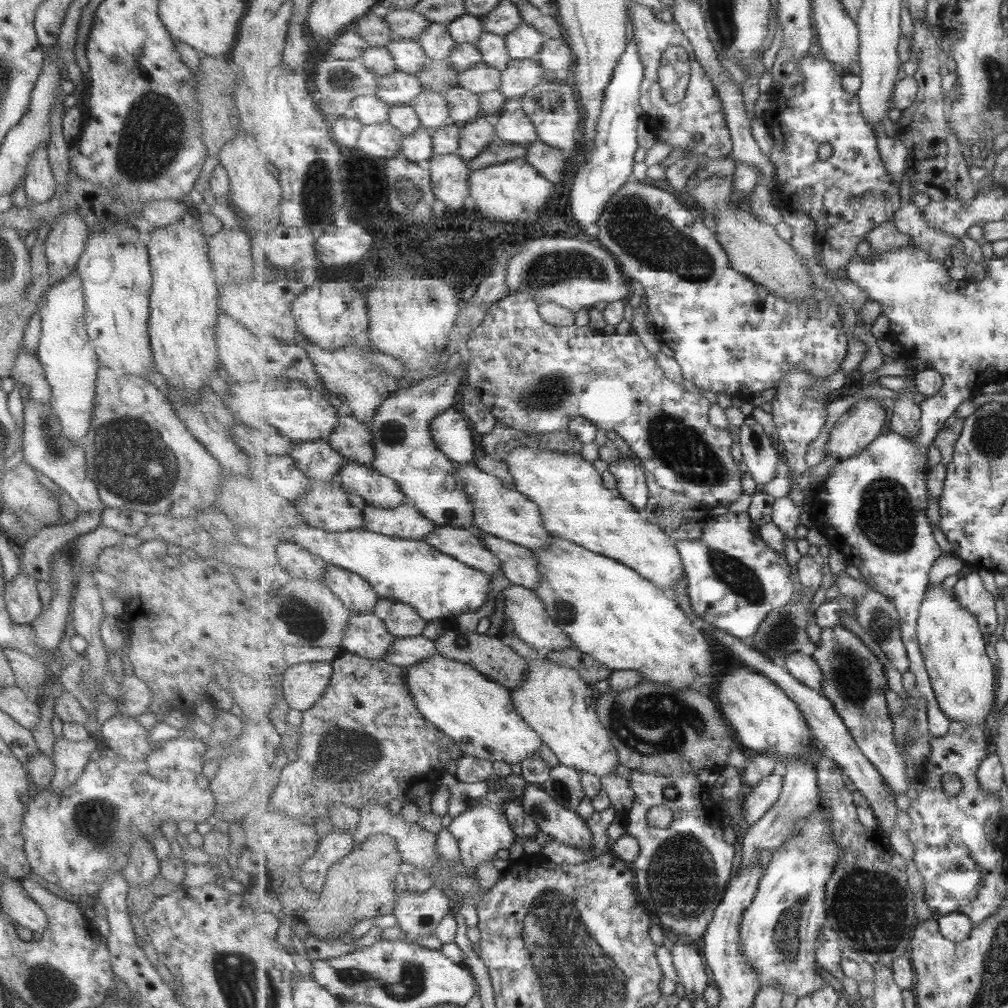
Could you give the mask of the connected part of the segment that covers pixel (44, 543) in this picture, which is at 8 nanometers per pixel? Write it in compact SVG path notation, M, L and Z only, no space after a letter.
M79 511L72 521L41 527L18 551L21 572L36 581L48 581L53 554L57 554L63 545L70 544L81 534L93 530L99 522L100 512Z

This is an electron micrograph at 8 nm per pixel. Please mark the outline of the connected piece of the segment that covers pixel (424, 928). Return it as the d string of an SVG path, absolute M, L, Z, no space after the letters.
M433 886L427 892L407 891L398 894L392 914L397 918L402 932L410 939L433 936L443 919L451 914L451 900L443 888Z

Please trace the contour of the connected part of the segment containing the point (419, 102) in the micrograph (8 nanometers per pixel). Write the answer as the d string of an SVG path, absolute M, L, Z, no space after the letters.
M423 90L412 105L420 116L422 126L427 130L437 130L446 124L453 123L444 93Z

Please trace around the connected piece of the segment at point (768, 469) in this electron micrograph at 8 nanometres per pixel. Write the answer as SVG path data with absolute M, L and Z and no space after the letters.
M745 418L740 426L739 442L743 463L754 481L762 485L773 481L779 469L781 456L767 432L763 430L763 426L755 418Z

